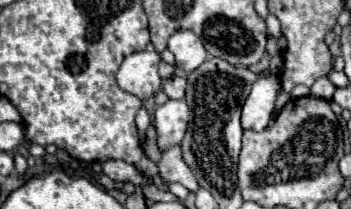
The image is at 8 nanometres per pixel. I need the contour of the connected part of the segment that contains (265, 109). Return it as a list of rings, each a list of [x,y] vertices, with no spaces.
[[[259,79],[241,113],[241,125],[243,129],[253,129],[253,131],[263,131],[273,115],[275,107],[275,93],[279,91],[279,81],[277,79]]]

